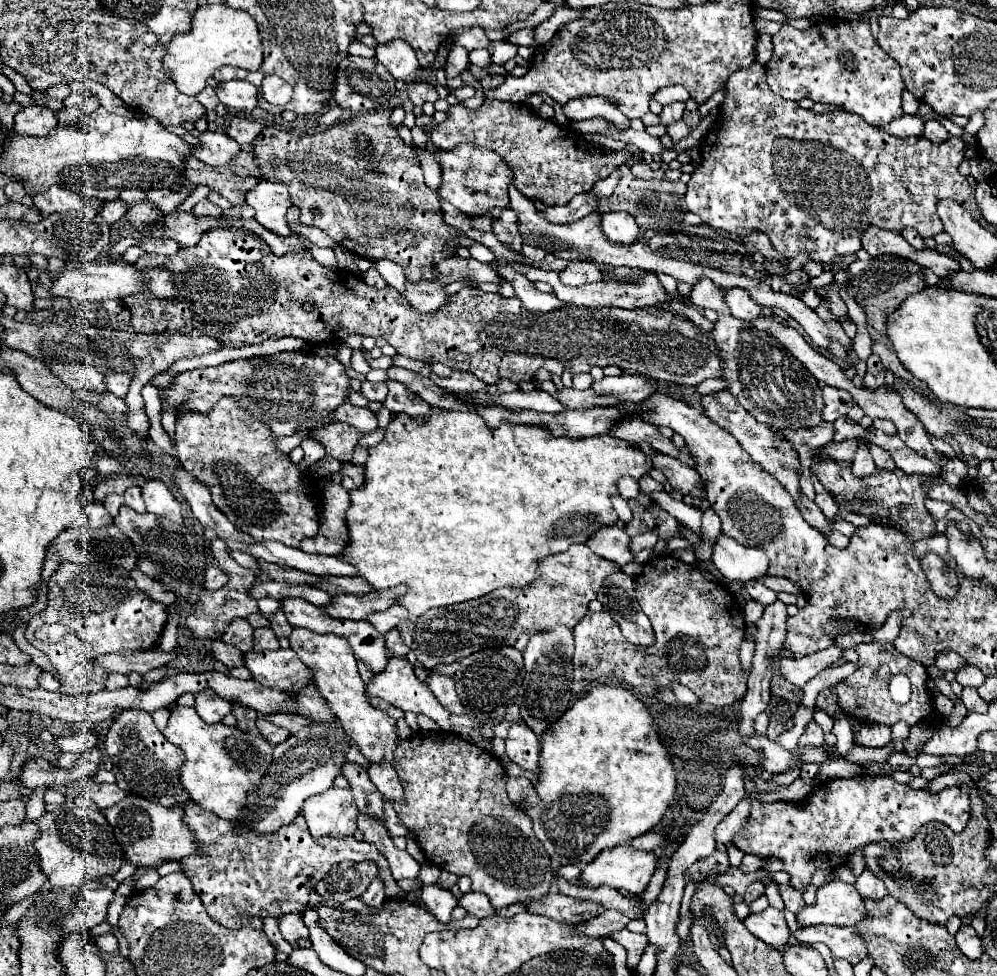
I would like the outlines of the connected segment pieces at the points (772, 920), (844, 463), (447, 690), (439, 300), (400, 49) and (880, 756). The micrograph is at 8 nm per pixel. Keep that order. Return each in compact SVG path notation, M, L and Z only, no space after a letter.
M767 907L761 913L751 913L743 921L743 925L747 927L749 933L753 933L757 939L765 941L767 945L771 945L775 949L781 949L781 947L787 945L789 929L787 929L785 917L783 917L783 913L779 909Z
M849 439L849 441L843 441L843 443L829 443L825 447L825 451L833 457L833 461L837 461L841 467L849 467L851 465L851 459L857 451L857 445L859 441L857 439Z
M427 673L427 687L433 691L433 695L439 699L441 705L445 705L445 709L449 709L451 713L455 715L461 715L461 713L469 713L469 715L475 715L473 711L465 709L455 693L455 681L447 675L441 675L441 673Z
M423 279L417 281L417 283L407 281L403 297L409 303L409 307L419 311L419 313L433 313L441 305L445 305L447 299L449 299L449 295L443 291L443 285L429 283L429 281L423 281Z
M401 39L377 45L377 61L383 63L391 71L391 75L399 81L409 81L419 69L413 49Z
M899 741L899 743L897 743L897 747L889 743L887 747L881 747L881 749L869 749L869 747L853 745L853 747L847 751L845 759L853 761L853 763L857 763L857 765L865 765L865 763L869 763L869 761L883 763L883 761L887 761L887 757L889 757L891 753L901 751L901 749L903 749L903 741Z

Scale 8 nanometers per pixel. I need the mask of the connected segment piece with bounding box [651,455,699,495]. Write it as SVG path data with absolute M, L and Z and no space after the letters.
M651 455L651 465L659 469L667 477L667 481L683 495L687 493L699 495L699 489L695 489L699 481L699 473L695 469L689 469L689 465L681 465L681 461L665 455Z

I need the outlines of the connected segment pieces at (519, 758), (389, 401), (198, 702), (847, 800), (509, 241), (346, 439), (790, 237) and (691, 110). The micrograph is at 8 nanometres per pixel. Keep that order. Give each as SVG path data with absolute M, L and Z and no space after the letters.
M513 721L509 727L509 735L505 739L507 743L507 757L517 763L519 767L523 767L525 771L533 771L537 773L537 759L539 759L539 737L529 731L529 727L523 721Z
M387 381L389 395L385 399L385 407L391 413L407 413L411 419L425 419L431 415L431 405L421 401L417 393L409 393L403 385L397 385L397 381Z
M201 691L195 695L195 711L205 723L219 723L227 713L231 713L231 703L213 691Z
M857 775L821 783L805 803L753 801L743 835L737 835L733 843L743 853L761 859L781 859L783 871L789 873L789 885L803 893L815 871L843 865L853 851L863 849L869 843L889 841L891 845L897 845L909 841L929 821L945 823L955 833L961 833L967 827L969 813L967 785L947 787L935 793L901 785L889 775Z
M511 209L501 211L499 217L493 217L491 227L493 227L493 235L495 235L501 243L509 245L509 247L511 247L513 251L517 251L517 253L521 251L523 241L521 241L519 229L517 229L517 215L515 215L515 211L511 211Z
M333 423L311 435L311 439L319 441L325 447L327 457L337 459L341 463L347 463L351 459L351 451L357 445L359 437L361 433L357 433L357 429L345 423Z
M759 63L733 73L727 81L727 91L719 119L711 129L713 137L701 141L701 161L687 183L687 209L699 215L705 225L735 237L745 237L753 231L765 233L785 259L805 253L811 261L823 265L835 257L857 253L861 249L861 233L869 225L897 233L913 227L921 237L935 237L943 231L935 211L937 203L941 199L965 203L973 193L967 175L959 173L959 165L965 159L965 143L959 137L949 137L945 143L935 145L923 135L899 139L867 125L857 113L845 109L817 115L777 97L769 89L765 69Z
M687 99L687 109L683 113L683 119L691 125L691 127L697 127L699 125L699 103L693 101L693 99Z

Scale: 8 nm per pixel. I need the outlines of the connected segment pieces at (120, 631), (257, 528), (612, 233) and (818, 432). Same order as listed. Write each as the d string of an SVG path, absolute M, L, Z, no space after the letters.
M61 565L61 569L57 569L57 573L53 575L53 581L49 581L49 605L45 611L37 613L35 617L29 619L27 623L27 631L25 631L25 637L27 641L37 647L39 651L43 651L49 661L53 663L55 667L55 673L59 673L61 677L61 693L65 695L89 695L89 693L97 693L97 691L103 691L105 689L105 681L107 681L107 675L109 671L107 669L101 669L97 665L97 657L103 657L107 653L115 653L115 651L139 651L139 649L153 649L157 643L159 643L159 637L161 637L161 631L165 627L165 621L167 621L167 607L161 605L161 603L155 603L151 601L147 595L143 595L137 587L135 587L135 581L129 577L129 571L125 569L105 569L105 565Z
M231 397L219 399L209 415L199 415L195 411L179 415L175 449L181 467L193 473L203 485L207 485L213 497L213 505L251 537L279 541L283 545L297 547L305 537L313 537L317 533L319 523L317 523L315 499L307 495L303 483L305 477L301 477L301 471L297 469L297 465L289 461L285 453L275 451L275 437L271 435L271 429L265 423L251 417L241 407L237 407L235 399Z
M609 211L609 213L601 213L601 231L611 243L629 245L631 241L637 239L639 227L629 213Z
M821 423L817 429L797 429L797 431L781 431L781 437L789 441L795 449L807 445L811 449L825 447L833 437L833 423Z

